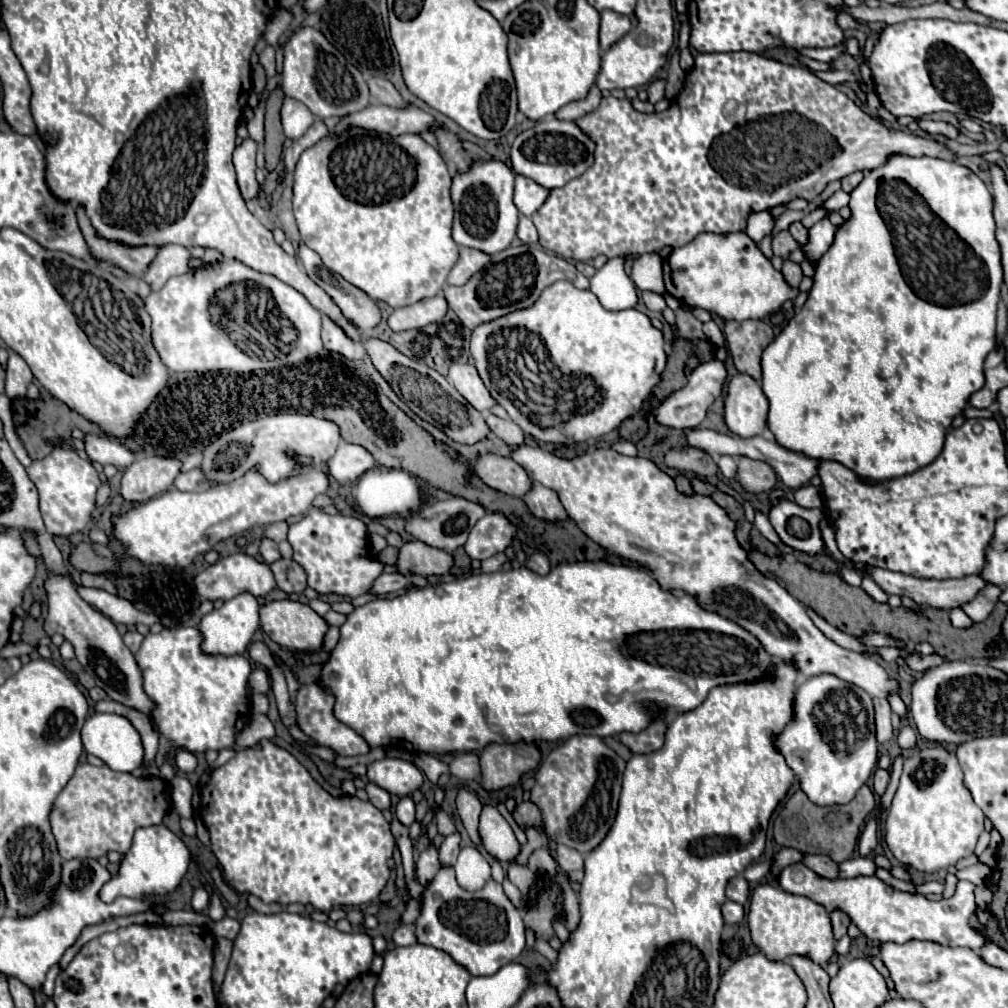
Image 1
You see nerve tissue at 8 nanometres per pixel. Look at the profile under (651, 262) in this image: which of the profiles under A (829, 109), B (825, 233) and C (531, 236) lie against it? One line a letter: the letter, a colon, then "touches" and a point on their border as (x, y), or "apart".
A: touches (646, 253)
B: apart
C: apart

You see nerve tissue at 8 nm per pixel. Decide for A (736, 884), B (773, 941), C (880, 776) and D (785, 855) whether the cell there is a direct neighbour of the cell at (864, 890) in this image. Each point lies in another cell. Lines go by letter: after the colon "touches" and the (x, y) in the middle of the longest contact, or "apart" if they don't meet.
A: apart
B: touches (801, 895)
C: apart
D: touches (780, 870)

